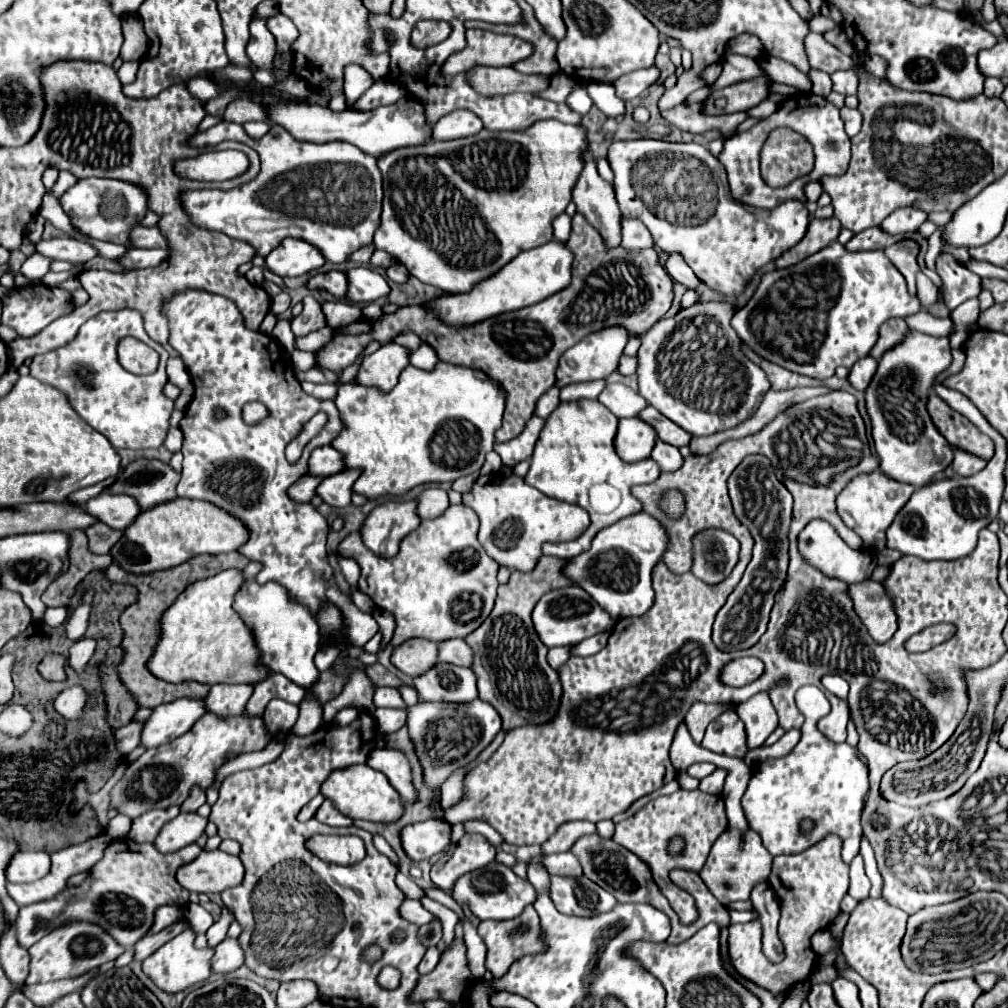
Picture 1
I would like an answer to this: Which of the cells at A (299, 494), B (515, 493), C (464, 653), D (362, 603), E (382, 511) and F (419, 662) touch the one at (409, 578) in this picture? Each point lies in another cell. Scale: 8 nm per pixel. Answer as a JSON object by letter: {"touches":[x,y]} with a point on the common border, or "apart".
{"A":"apart","B":{"touches":[478,532]},"C":{"touches":[452,638]},"D":{"touches":[369,596]},"E":{"touches":[398,546]},"F":{"touches":[416,638]}}

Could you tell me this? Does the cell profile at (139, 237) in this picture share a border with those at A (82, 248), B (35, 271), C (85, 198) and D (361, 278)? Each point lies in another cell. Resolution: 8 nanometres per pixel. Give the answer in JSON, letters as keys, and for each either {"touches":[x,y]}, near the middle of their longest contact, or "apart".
{"A":"apart","B":"apart","C":{"touches":[130,235]},"D":"apart"}

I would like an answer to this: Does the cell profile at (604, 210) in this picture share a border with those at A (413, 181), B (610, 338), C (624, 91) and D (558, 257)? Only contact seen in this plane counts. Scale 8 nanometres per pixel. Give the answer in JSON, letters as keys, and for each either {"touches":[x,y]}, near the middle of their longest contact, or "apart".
{"A":{"touches":[579,173]},"B":"apart","C":"apart","D":"apart"}

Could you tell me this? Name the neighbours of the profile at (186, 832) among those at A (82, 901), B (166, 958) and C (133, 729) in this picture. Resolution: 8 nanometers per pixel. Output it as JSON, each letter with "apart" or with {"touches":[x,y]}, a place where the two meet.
{"A":{"touches":[171,852]},"B":"apart","C":"apart"}

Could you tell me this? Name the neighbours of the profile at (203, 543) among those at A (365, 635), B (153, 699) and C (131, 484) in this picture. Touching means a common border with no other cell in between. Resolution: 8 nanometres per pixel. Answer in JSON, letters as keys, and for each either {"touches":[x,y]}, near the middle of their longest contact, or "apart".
{"A":{"touches":[224,511]},"B":{"touches":[172,566]},"C":{"touches":[159,504]}}

